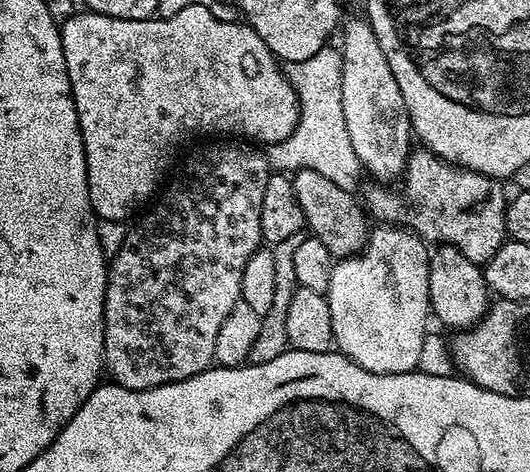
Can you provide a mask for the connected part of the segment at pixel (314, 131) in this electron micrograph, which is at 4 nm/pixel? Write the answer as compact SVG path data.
M326 48L302 62L288 63L287 73L290 84L297 89L301 115L290 138L268 147L270 167L277 172L320 172L327 176L327 180L339 184L339 188L356 191L356 186L362 185L363 167L359 156L355 156L355 148L351 148L351 136L347 136L347 120L343 120L340 49Z

